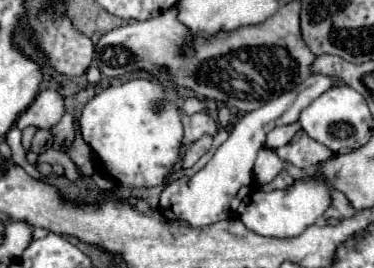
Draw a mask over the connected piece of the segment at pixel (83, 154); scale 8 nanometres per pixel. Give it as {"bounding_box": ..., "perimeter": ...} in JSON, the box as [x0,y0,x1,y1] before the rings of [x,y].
{"bounding_box":[68,120,91,173],"perimeter":[[[73,120],[75,129],[75,139],[68,150],[68,155],[73,159],[73,163],[77,163],[79,169],[83,169],[85,173],[91,171],[91,159],[89,159],[89,145],[81,139],[81,132],[77,121]]]}

